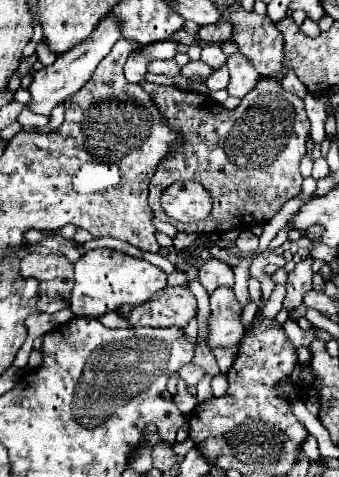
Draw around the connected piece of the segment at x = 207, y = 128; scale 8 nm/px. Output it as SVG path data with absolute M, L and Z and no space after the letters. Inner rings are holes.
M260 77L254 89L232 111L224 109L212 97L206 97L200 93L184 91L178 87L164 87L156 83L140 83L140 85L152 97L152 101L158 103L160 111L170 121L170 127L180 131L184 137L184 149L178 149L174 155L164 159L150 181L148 201L156 219L168 221L176 225L178 231L186 231L186 233L224 233L230 229L252 229L256 225L268 223L288 199L300 193L300 187L302 187L300 161L308 151L306 143L310 139L310 121L304 109L290 107L290 93L282 89L280 81L272 77ZM184 179L200 181L214 201L214 207L204 221L180 223L168 217L160 207L160 195L166 191L166 187L172 185L174 181L184 181Z

